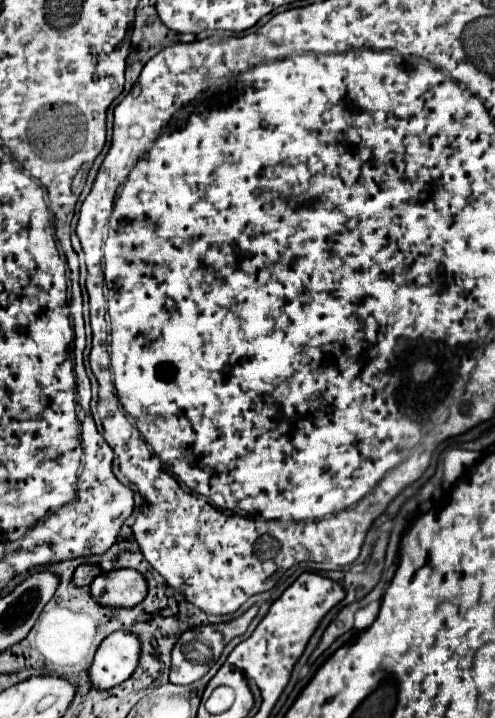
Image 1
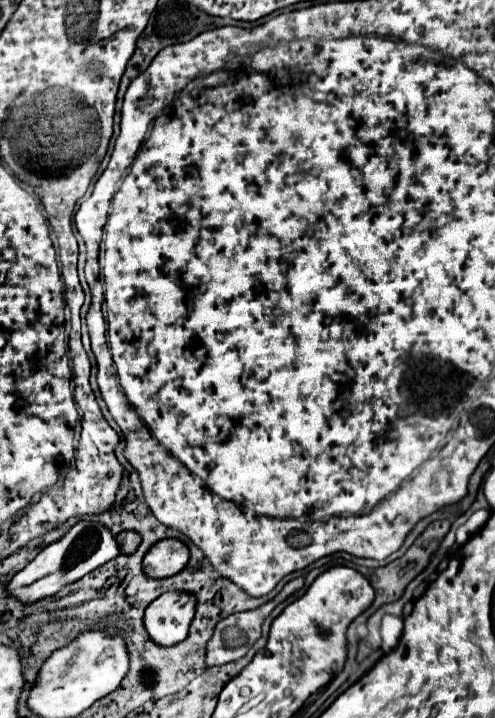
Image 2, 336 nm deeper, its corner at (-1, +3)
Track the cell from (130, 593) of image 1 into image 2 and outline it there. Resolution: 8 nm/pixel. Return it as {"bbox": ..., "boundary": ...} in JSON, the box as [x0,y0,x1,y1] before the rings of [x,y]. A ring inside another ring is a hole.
{"bbox":[142,539,188,579],"boundary":[[[164,539],[150,547],[144,555],[142,571],[150,579],[164,579],[176,575],[188,563],[188,547],[178,539]]]}

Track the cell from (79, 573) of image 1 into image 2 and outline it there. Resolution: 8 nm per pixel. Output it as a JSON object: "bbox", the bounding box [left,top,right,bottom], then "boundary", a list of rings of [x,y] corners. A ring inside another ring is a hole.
{"bbox":[116,531,140,555],"boundary":[[[124,531],[124,533],[116,535],[116,537],[124,537],[120,541],[120,553],[124,553],[124,555],[130,555],[140,545],[140,535],[134,533],[134,531]]]}

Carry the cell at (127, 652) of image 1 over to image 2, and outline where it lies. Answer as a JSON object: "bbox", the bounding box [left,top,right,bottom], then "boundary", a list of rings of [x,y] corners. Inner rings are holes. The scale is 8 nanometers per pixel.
{"bbox":[144,591,196,647],"boundary":[[[168,591],[144,611],[144,629],[160,647],[172,647],[186,639],[194,617],[196,599],[184,591]]]}

